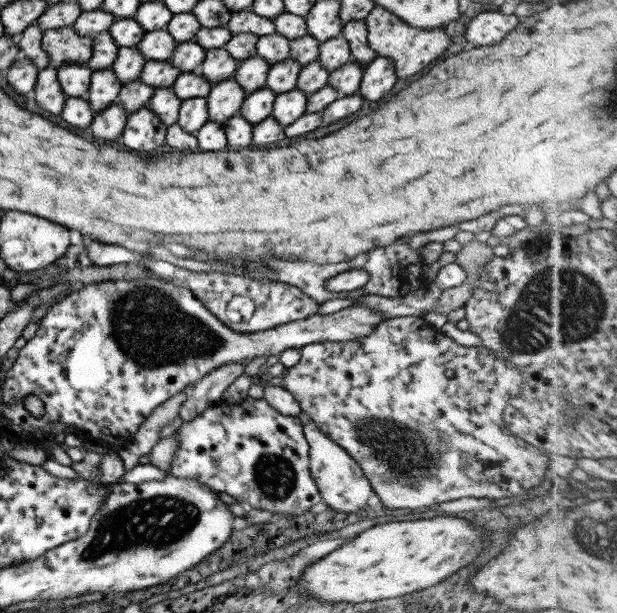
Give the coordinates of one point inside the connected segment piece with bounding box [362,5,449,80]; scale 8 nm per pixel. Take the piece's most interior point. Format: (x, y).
(410, 49)

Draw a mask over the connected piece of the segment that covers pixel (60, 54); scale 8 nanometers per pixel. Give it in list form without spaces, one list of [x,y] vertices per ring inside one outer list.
[[[70,27],[42,32],[40,48],[47,53],[48,66],[57,71],[63,62],[85,64],[92,52],[92,37],[77,36]]]

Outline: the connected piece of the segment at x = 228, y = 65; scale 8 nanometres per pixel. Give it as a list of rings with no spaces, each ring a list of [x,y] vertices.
[[[211,48],[205,52],[203,62],[196,72],[211,86],[231,78],[238,61],[231,58],[222,48]]]

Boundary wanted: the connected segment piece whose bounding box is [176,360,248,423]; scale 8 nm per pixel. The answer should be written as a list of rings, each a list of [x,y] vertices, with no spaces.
[[[247,360],[219,366],[209,374],[203,376],[193,384],[191,394],[179,405],[176,416],[181,422],[189,422],[191,418],[199,416],[205,408],[213,406],[220,400],[221,394],[237,376],[244,372]]]

